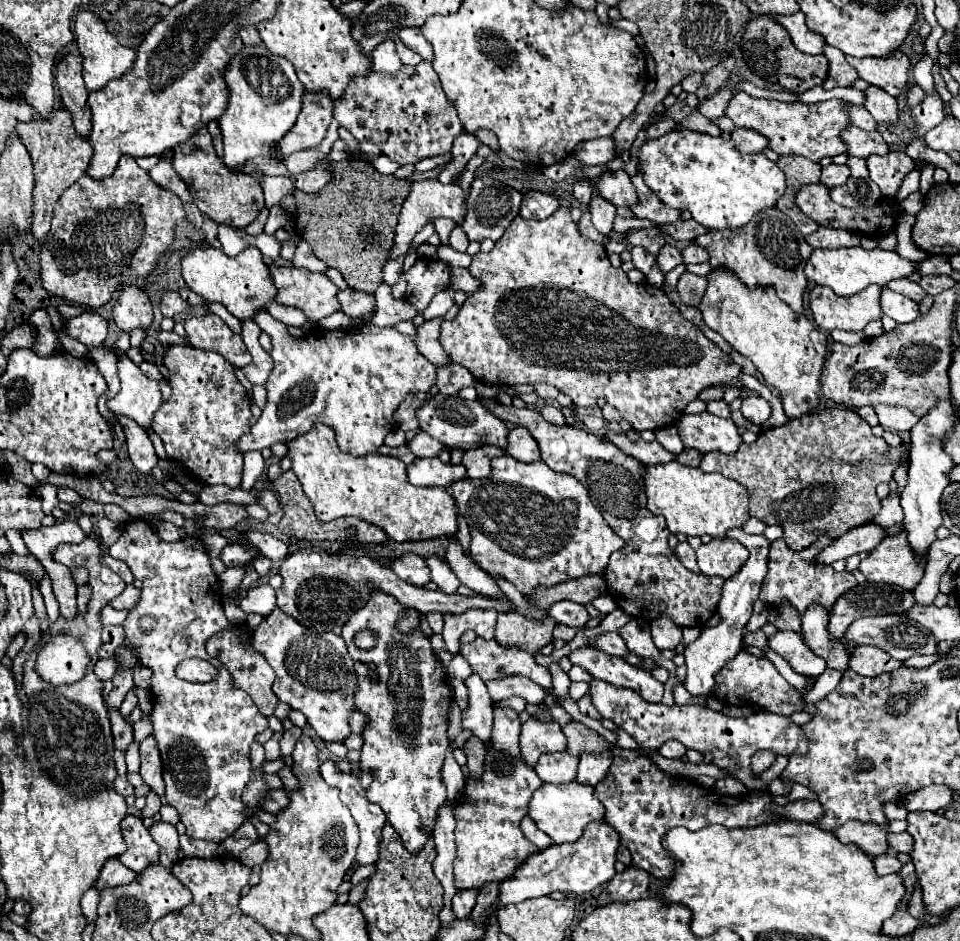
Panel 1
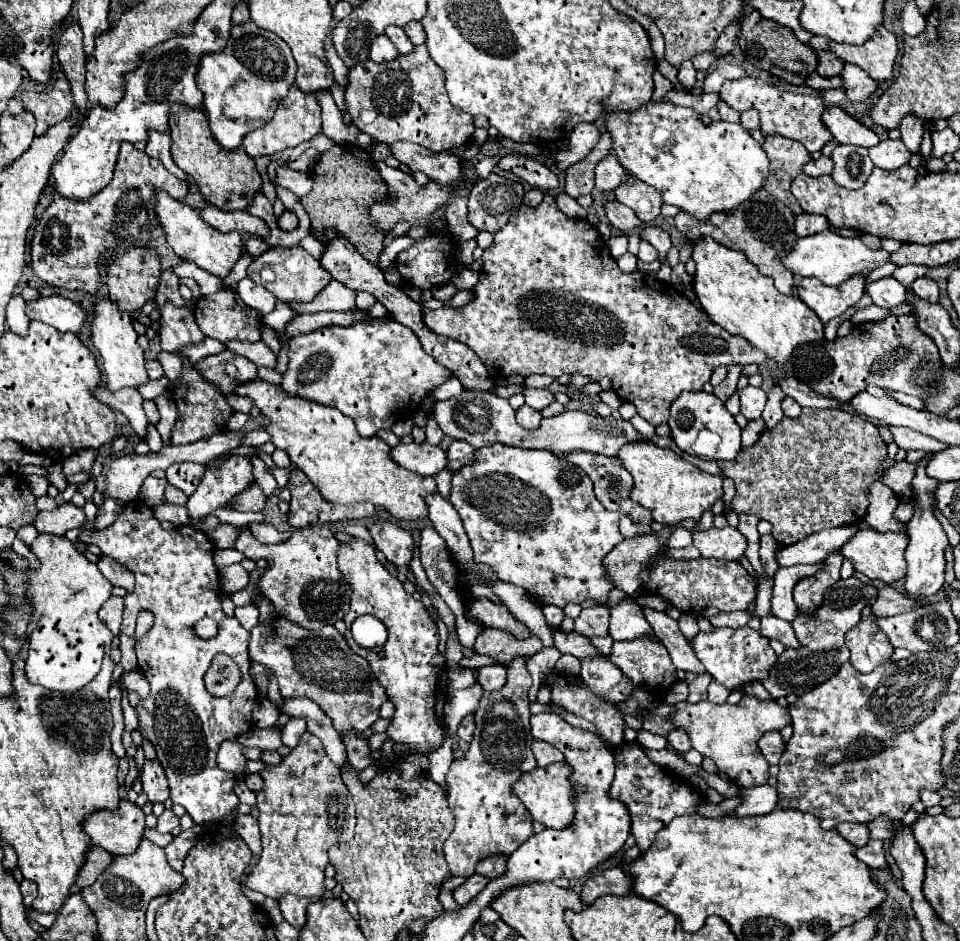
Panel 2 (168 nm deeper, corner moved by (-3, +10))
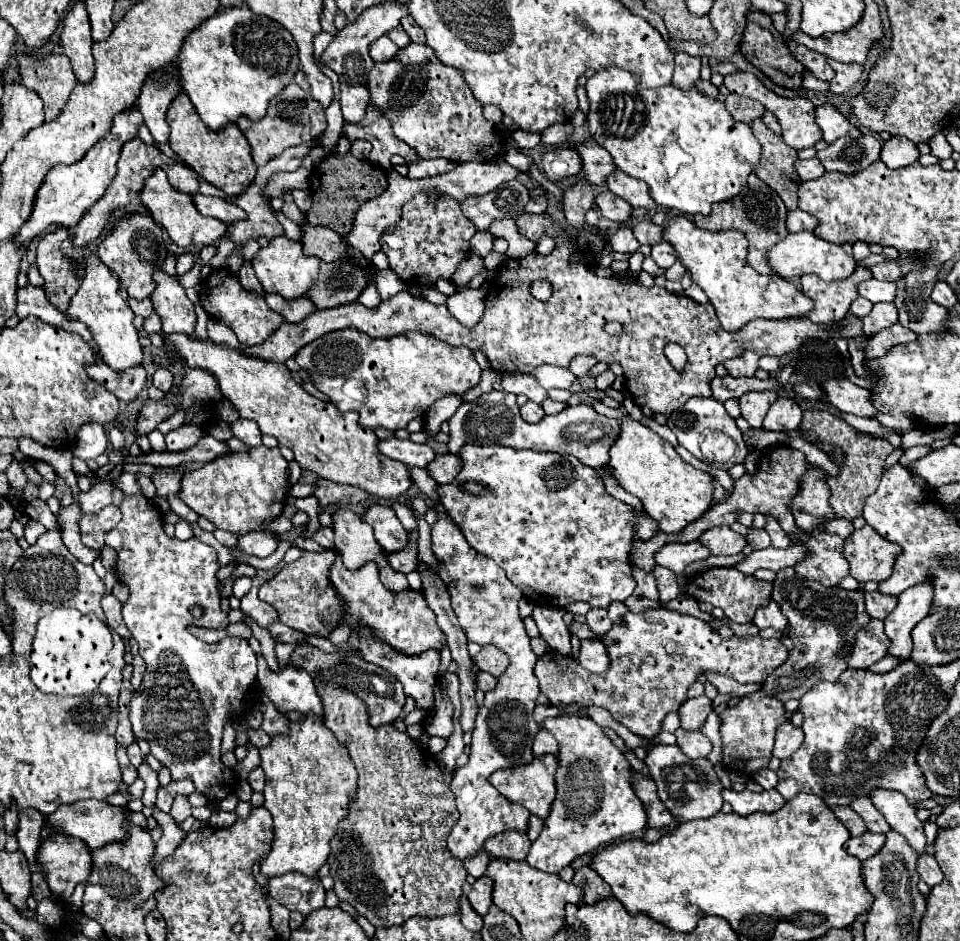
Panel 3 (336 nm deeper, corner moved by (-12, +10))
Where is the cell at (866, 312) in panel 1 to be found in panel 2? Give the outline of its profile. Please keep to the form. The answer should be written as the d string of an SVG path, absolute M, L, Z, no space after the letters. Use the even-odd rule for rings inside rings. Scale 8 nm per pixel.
M857 274L851 276L845 284L839 286L825 286L815 278L801 278L797 286L799 298L819 316L823 324L831 318L841 316L847 308L851 308L865 290L865 276Z

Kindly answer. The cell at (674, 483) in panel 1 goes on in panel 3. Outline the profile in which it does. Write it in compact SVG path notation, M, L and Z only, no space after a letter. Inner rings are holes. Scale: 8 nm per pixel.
M636 420L622 422L622 434L610 448L610 462L618 484L638 496L646 512L658 522L658 528L666 534L680 532L686 524L698 520L712 502L714 484L706 472L700 472L686 464L674 446L662 440L654 430Z

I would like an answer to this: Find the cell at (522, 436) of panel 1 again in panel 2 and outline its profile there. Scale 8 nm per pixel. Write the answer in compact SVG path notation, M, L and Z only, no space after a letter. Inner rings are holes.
M523 404L521 408L517 408L517 410L515 410L515 416L517 416L519 426L523 426L525 430L533 430L533 428L537 428L537 424L541 422L541 414L539 414L537 410L529 408L527 404Z

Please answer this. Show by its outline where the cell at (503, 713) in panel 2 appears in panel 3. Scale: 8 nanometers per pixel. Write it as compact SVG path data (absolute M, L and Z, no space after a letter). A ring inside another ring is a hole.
M436 506L436 510L438 522L432 526L432 550L436 560L440 560L438 576L444 580L450 592L452 608L464 634L468 636L468 642L476 642L480 646L494 644L510 656L510 666L498 678L498 686L492 692L486 692L484 706L476 716L470 760L466 766L454 770L450 784L450 790L456 796L460 820L448 836L448 850L454 858L464 862L468 858L474 858L490 836L496 836L504 830L528 830L530 812L526 812L526 808L520 804L506 800L488 782L488 778L496 770L514 768L514 764L530 764L530 760L534 760L532 742L540 730L532 716L536 698L540 694L538 680L534 676L534 664L538 662L538 656L530 648L530 636L526 634L524 622L518 614L518 600L522 598L518 586L506 578L506 572L494 564L494 560L474 552L474 548L466 544L466 538L450 522L444 508Z

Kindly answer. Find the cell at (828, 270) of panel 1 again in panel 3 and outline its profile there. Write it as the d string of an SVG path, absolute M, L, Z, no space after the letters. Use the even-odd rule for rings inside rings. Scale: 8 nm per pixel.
M814 232L788 234L784 240L780 240L776 246L768 250L768 260L776 274L782 278L800 278L804 274L816 274L826 282L834 282L848 278L856 268L856 260L848 256L840 244L830 244L828 240L818 238Z

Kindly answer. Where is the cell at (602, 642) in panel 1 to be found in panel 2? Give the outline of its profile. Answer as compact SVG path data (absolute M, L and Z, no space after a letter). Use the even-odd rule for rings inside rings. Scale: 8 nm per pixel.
M593 606L583 610L575 620L575 632L583 636L607 636L609 628L609 608Z

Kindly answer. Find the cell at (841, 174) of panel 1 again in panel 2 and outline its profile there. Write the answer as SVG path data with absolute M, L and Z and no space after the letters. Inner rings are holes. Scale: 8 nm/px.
M821 156L819 160L809 160L807 164L803 164L803 172L807 176L813 176L813 178L831 174L831 170L833 170L833 162L827 156Z

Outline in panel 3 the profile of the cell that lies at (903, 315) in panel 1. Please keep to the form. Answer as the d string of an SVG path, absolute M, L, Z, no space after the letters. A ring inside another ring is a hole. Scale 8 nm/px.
M876 278L868 280L868 282L862 282L858 286L858 294L874 304L878 302L894 302L894 296L896 296L896 284L894 282L880 282Z

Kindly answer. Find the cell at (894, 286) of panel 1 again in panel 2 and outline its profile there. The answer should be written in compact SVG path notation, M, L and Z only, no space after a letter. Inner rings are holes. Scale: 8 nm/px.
M923 276L923 278L917 278L913 284L911 284L911 290L923 298L923 300L929 300L929 302L937 302L939 300L939 288L937 288L937 282Z

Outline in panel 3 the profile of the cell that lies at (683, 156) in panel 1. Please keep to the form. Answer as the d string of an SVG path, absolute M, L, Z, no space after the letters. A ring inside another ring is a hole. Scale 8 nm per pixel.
M608 68L596 72L586 82L586 90L590 98L590 134L612 154L622 172L644 180L650 186L650 196L658 206L674 208L684 214L710 216L716 202L732 200L742 192L742 188L746 188L748 176L754 174L754 166L758 164L758 158L762 158L762 146L754 132L750 132L750 124L736 122L720 100L706 98L696 88L678 90L668 84L656 90L640 90L638 80L630 72Z

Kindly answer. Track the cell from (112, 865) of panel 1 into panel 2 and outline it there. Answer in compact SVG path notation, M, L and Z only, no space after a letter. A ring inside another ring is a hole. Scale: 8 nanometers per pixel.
M91 846L85 854L85 862L77 874L77 880L75 880L75 886L77 888L85 888L89 884L93 884L93 880L97 880L97 876L109 866L111 862L111 856L109 852L105 852L103 848L97 848L97 846Z

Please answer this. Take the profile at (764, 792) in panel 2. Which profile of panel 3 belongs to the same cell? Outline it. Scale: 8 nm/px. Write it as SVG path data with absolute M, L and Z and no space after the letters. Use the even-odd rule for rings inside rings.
M722 790L722 798L734 808L736 814L748 816L754 812L778 812L784 806L784 798L778 790L762 790L762 792L734 792L734 790Z

